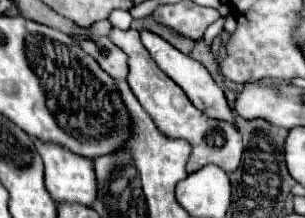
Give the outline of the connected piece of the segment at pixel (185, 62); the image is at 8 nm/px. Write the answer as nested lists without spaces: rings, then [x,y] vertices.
[[[140,31],[142,43],[148,49],[148,53],[154,57],[154,61],[158,63],[158,67],[174,81],[182,87],[182,91],[190,97],[190,101],[194,103],[196,109],[200,109],[204,115],[212,117],[212,119],[220,119],[220,121],[230,121],[234,123],[234,111],[228,105],[228,99],[224,95],[224,91],[216,85],[216,81],[212,79],[210,71],[196,59],[192,59],[190,55],[180,53],[176,47],[172,47],[168,41],[164,41],[160,35],[152,33],[152,31]]]

